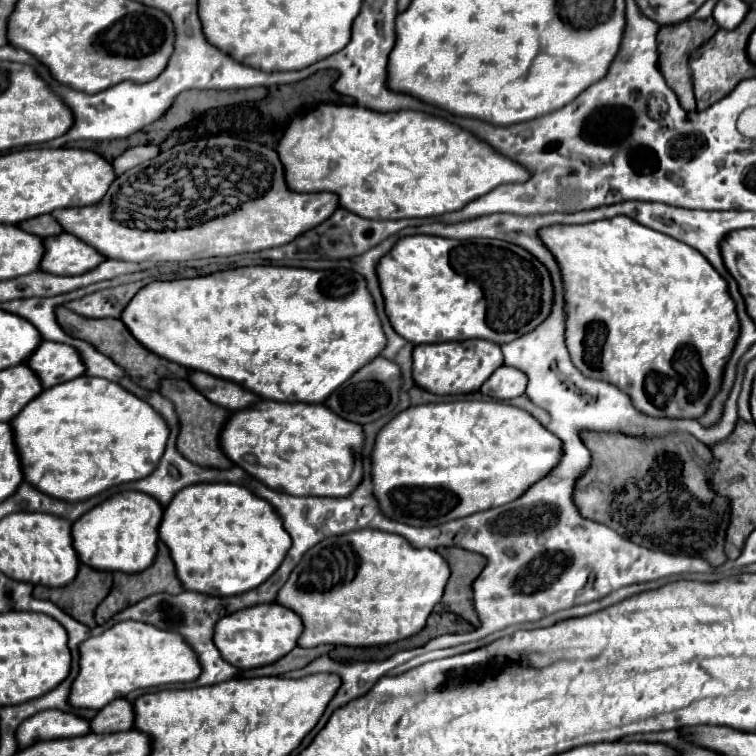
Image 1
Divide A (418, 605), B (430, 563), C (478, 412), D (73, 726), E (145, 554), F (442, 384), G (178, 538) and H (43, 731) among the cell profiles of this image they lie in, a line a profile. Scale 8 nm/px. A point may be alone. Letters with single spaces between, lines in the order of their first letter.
A B
C
D H
E
F
G

